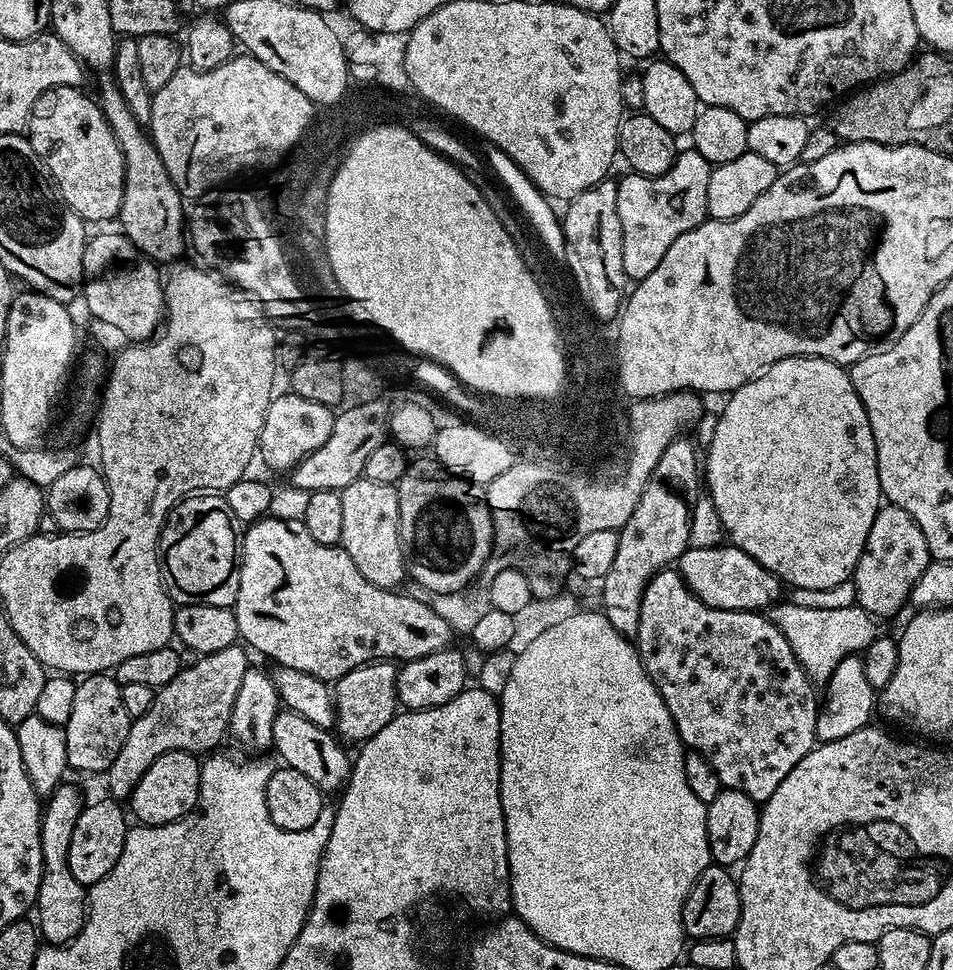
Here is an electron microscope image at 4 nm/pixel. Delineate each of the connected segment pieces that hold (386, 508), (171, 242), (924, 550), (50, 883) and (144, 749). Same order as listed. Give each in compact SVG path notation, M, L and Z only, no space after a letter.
M366 479L350 482L350 486L340 489L342 498L342 538L340 544L350 554L354 566L362 570L362 578L366 582L374 582L379 588L399 589L406 580L406 565L404 563L404 548L400 545L400 515L398 514L397 485L386 482L370 482Z
M108 82L108 84L101 86L98 103L118 146L122 150L122 158L124 159L124 197L118 217L119 227L124 235L130 238L130 242L134 242L134 246L138 246L138 250L153 261L172 260L175 256L182 255L184 248L186 252L186 204L180 191L174 186L170 174L166 174L166 166L162 166L162 158L154 146L151 135L146 131L145 125L138 123L134 114L130 114L130 106L126 106L126 98L122 98L115 83Z
M881 505L853 572L857 605L878 620L896 615L911 599L913 587L931 562L926 538L910 514L901 507Z
M61 782L43 801L40 813L40 841L42 842L42 858L44 873L38 886L34 905L34 920L38 931L49 945L66 944L84 929L86 915L86 888L74 878L68 869L70 854L70 837L74 835L74 825L78 822L78 814L82 814L86 797L69 782Z
M239 643L226 646L226 650L218 650L209 656L200 656L192 665L181 667L180 673L166 686L162 686L156 693L154 702L146 714L135 717L126 734L126 742L122 742L122 750L118 750L118 758L110 762L106 779L108 779L107 795L117 802L124 802L131 797L133 786L140 781L142 774L158 757L167 752L190 752L193 754L207 753L216 750L223 742L224 736L229 735L228 723L234 710L234 698L238 695L238 686L242 682L242 674L250 667L249 653Z

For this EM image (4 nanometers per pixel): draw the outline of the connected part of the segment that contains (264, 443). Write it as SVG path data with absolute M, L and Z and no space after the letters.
M291 390L285 392L285 396L273 395L266 410L266 418L260 431L258 456L259 459L264 459L266 467L273 468L276 472L287 473L300 464L302 458L318 450L318 446L322 446L326 438L330 438L330 430L334 430L337 413L318 402L310 402L310 398L297 396Z

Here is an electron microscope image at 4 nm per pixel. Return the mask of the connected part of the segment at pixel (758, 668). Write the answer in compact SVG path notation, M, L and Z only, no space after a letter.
M665 570L659 572L646 586L635 643L638 645L640 660L644 663L648 677L652 679L654 686L662 694L672 719L676 722L676 729L685 749L700 752L702 758L706 758L706 762L710 762L714 774L718 774L723 787L742 790L751 800L757 802L768 800L770 794L774 794L774 790L778 790L782 778L786 778L786 774L790 774L790 770L794 770L794 766L798 766L798 762L802 762L802 758L806 758L806 754L810 754L810 750L816 747L818 743L816 739L817 685L800 665L794 650L791 649L790 642L783 636L782 630L767 615L760 612L718 610L706 606L706 602L699 600L686 586L679 571Z

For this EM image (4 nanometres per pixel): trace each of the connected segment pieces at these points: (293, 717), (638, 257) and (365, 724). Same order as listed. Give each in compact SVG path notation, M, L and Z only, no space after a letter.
M281 710L274 718L274 752L284 759L281 761L287 767L298 770L298 774L305 778L310 778L310 782L314 782L314 786L318 786L325 794L339 793L348 782L353 761L344 753L343 747L345 745L329 729L314 726L314 722L302 718L302 714Z
M694 150L681 151L672 169L661 176L628 176L619 177L616 189L618 190L618 218L622 221L622 270L626 270L629 281L639 282L648 277L650 273L662 262L662 257L682 234L694 230L703 224L708 216L706 206L706 186L710 186L710 174L713 165L709 164L702 154Z
M374 660L371 664L363 664L350 674L334 681L334 699L336 701L336 723L334 732L341 741L353 746L370 739L386 722L397 715L396 674L398 668L390 660Z

